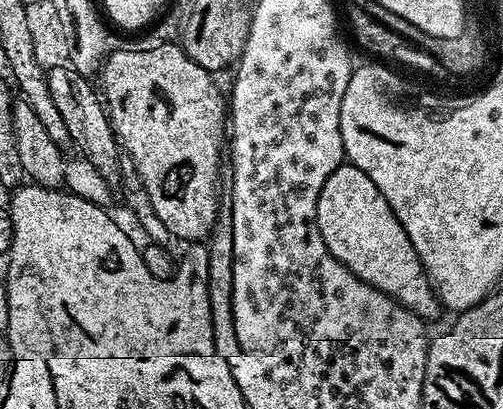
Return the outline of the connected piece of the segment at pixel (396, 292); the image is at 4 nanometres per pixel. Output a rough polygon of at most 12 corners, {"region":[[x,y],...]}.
{"region":[[358,165],[320,193],[333,254],[356,249],[363,280],[425,315],[438,302],[412,274],[404,229]]}

